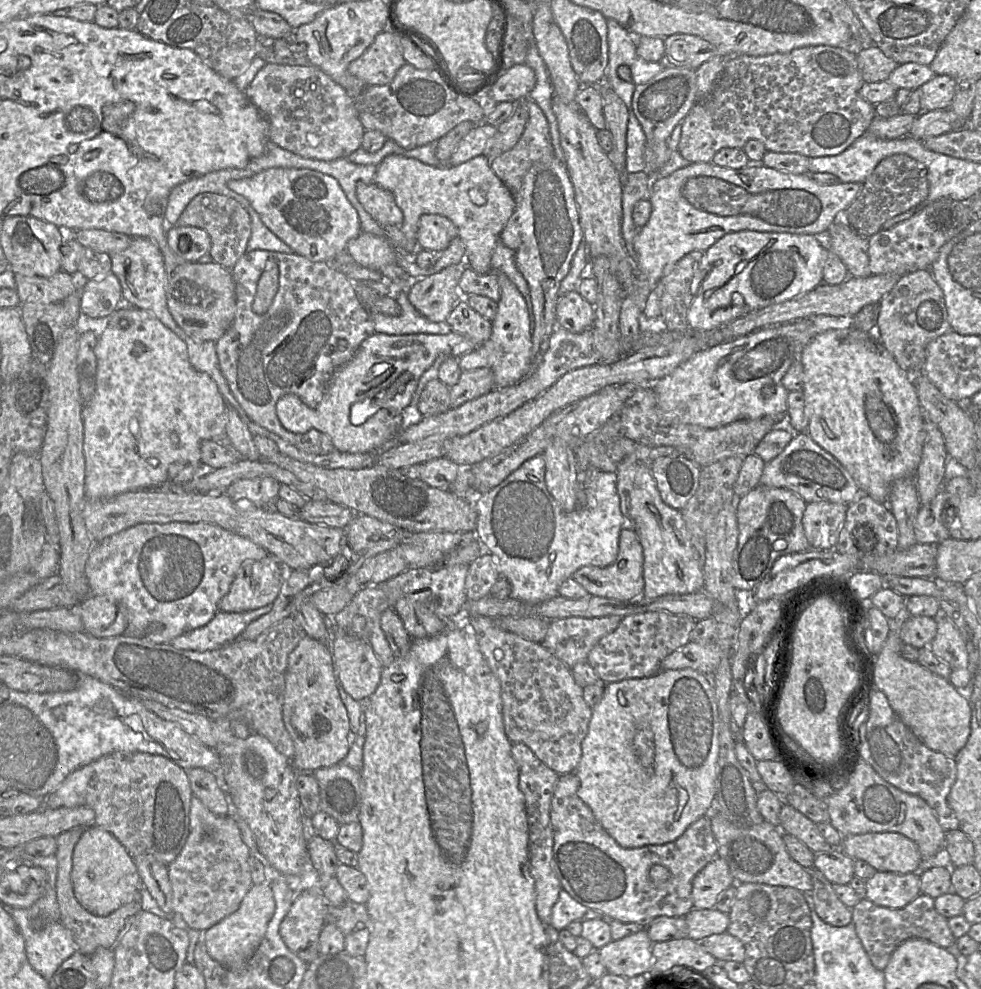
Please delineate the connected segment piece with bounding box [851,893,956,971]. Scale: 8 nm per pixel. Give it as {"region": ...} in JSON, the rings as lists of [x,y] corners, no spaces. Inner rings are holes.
{"region":[[[920,893],[902,908],[880,906],[866,897],[861,897],[860,901],[851,909],[856,933],[872,965],[880,971],[886,968],[892,953],[906,940],[922,939],[942,948],[956,943],[956,938],[948,926],[948,918],[937,912],[934,898],[924,893]]]}

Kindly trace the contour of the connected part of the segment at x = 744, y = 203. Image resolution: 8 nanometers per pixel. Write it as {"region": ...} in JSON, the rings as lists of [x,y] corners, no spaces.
{"region":[[[711,161],[690,163],[688,166],[678,169],[668,176],[657,177],[652,179],[649,193],[647,196],[647,199],[651,202],[652,205],[651,215],[648,222],[638,230],[637,235],[635,236],[634,239],[634,248],[637,254],[636,282],[634,290],[629,294],[623,295],[621,301],[619,328],[622,337],[622,350],[624,351],[624,354],[628,354],[630,352],[630,346],[632,345],[633,340],[636,339],[644,329],[643,310],[650,292],[657,285],[657,283],[660,281],[661,277],[667,272],[667,270],[677,261],[686,256],[688,253],[692,251],[705,252],[709,247],[715,244],[723,236],[729,233],[740,232],[745,230],[752,230],[758,232],[809,234],[819,236],[819,239],[821,239],[822,234],[826,234],[829,227],[837,219],[842,218],[844,211],[854,201],[854,199],[860,193],[862,187],[863,184],[857,182],[849,182],[849,183],[841,182],[839,184],[832,186],[822,185],[812,180],[808,176],[808,174],[798,175],[798,174],[786,173],[778,171],[773,168],[766,167],[765,165],[752,165],[740,169],[732,169],[715,165]]]}

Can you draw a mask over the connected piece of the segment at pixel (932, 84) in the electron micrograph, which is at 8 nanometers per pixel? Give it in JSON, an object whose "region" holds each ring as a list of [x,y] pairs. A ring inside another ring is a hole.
{"region":[[[935,75],[920,87],[921,111],[949,109],[957,81],[948,75]]]}

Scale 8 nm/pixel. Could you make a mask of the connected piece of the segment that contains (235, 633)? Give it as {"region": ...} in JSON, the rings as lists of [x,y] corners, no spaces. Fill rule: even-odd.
{"region":[[[270,605],[247,612],[219,611],[205,626],[182,634],[171,645],[199,652],[218,649],[237,640],[252,621],[270,611]]]}

